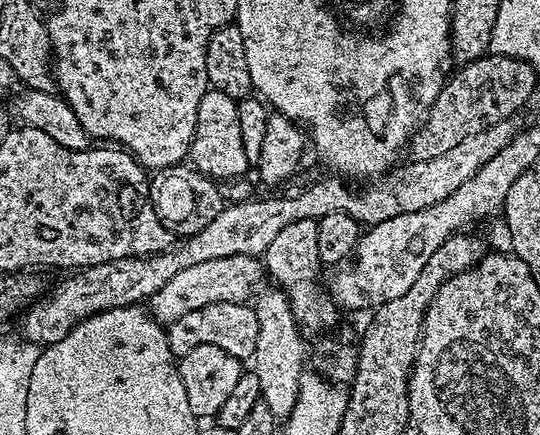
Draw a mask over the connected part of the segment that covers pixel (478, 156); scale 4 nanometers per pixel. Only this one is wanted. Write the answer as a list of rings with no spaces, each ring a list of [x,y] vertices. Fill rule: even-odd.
[[[516,118],[504,119],[479,133],[471,133],[464,141],[459,141],[447,153],[440,157],[431,157],[427,161],[409,161],[406,167],[398,166],[392,173],[366,182],[358,191],[352,191],[350,184],[341,177],[321,179],[310,185],[306,191],[293,195],[290,199],[261,199],[244,203],[229,203],[199,233],[178,238],[173,246],[165,251],[143,257],[123,257],[112,259],[99,265],[91,265],[74,270],[62,283],[52,284],[51,290],[37,300],[24,312],[24,338],[30,343],[48,345],[67,337],[67,333],[77,323],[87,317],[98,315],[101,311],[116,307],[132,307],[144,304],[175,273],[203,261],[215,261],[219,257],[236,255],[264,256],[267,245],[275,241],[280,230],[291,225],[291,221],[321,219],[327,213],[347,213],[355,222],[372,225],[387,221],[390,217],[399,217],[399,213],[415,213],[419,209],[434,207],[443,197],[451,197],[463,181],[471,181],[499,149],[510,143],[519,130]]]

